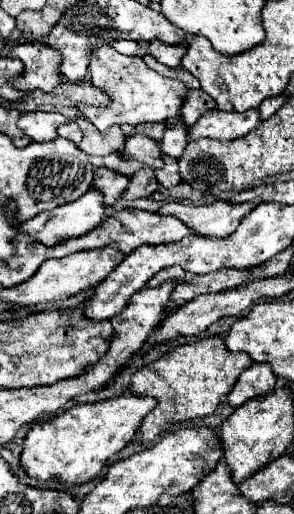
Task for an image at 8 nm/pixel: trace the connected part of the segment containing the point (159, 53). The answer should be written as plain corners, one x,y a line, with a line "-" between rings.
154,39
148,43
148,53
156,61
160,61
168,67
178,67
182,61
182,55
186,53
186,45
164,45
162,41

